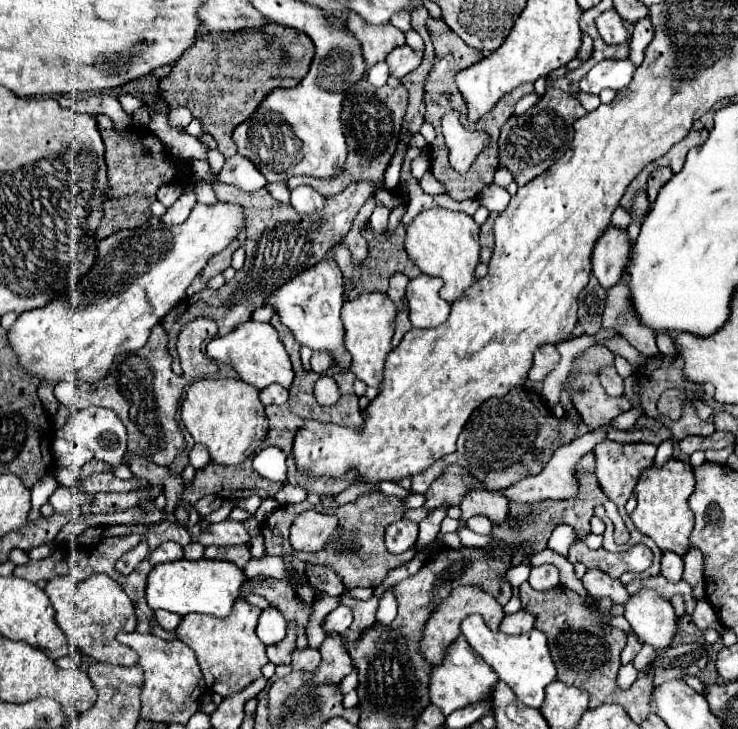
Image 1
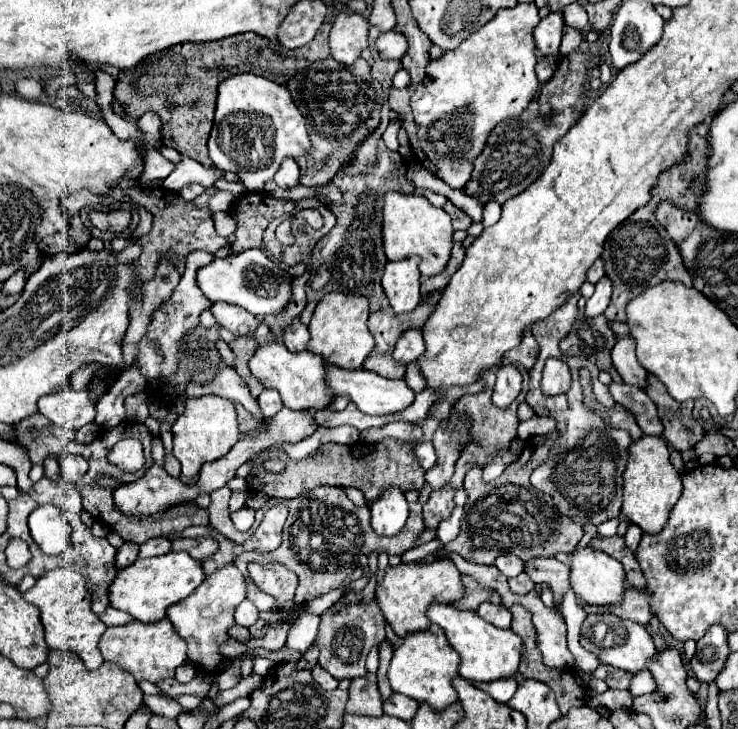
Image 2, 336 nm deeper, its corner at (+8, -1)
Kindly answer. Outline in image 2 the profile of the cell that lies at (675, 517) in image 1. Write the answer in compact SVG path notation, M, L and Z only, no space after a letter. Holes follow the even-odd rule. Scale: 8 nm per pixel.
M644 435L640 441L630 445L630 457L624 471L624 503L622 515L626 515L634 525L638 525L644 533L656 535L668 521L670 509L676 505L682 493L680 473L670 465L668 445L662 437Z

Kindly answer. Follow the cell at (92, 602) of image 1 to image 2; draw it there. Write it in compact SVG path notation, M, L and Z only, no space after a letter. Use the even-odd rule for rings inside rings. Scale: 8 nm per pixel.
M68 567L52 569L46 575L42 575L36 585L24 593L24 599L40 609L40 619L46 633L46 643L50 649L62 649L62 651L74 651L82 657L84 665L90 669L98 669L104 659L98 649L98 641L102 633L106 631L106 625L100 621L100 617L92 611L90 603L90 591L86 587L84 577Z

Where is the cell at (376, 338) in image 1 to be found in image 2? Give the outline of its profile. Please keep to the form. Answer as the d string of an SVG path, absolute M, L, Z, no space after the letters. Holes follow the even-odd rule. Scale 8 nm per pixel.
M328 293L322 297L322 301L316 305L316 311L312 315L312 321L308 325L310 329L310 343L308 351L318 353L324 361L334 363L344 369L358 369L362 367L364 359L374 349L374 337L368 329L368 299L360 295L346 295L346 293Z

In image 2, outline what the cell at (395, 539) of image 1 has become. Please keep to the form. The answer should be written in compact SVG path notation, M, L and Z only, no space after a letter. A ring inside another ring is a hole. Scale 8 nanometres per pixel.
M388 489L378 501L372 503L372 529L378 535L394 537L402 531L408 519L408 503L404 493L398 489Z

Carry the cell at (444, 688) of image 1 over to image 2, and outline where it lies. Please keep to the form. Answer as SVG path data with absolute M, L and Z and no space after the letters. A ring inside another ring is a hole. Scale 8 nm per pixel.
M430 625L428 631L412 633L400 641L390 661L388 679L394 693L402 693L420 703L428 703L434 711L442 711L450 707L450 703L458 701L458 693L452 687L452 681L458 677L460 655L448 645L448 639L438 625Z

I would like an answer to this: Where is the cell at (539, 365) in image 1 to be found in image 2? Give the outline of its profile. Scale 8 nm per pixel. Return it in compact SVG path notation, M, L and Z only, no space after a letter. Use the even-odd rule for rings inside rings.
M526 329L524 335L522 335L522 343L518 347L506 351L504 357L510 363L518 363L518 365L522 365L522 367L526 367L530 371L534 367L534 363L536 363L536 357L538 357L538 343L536 343L532 331Z

